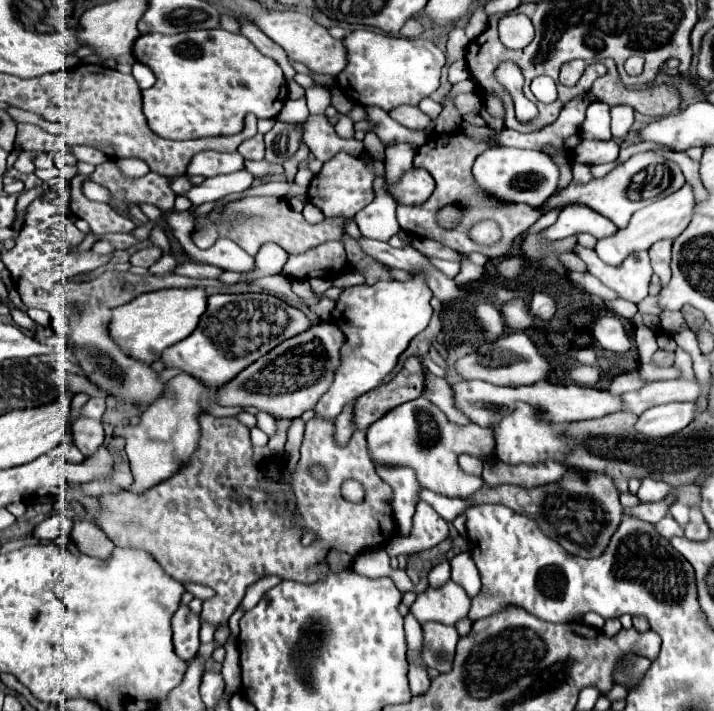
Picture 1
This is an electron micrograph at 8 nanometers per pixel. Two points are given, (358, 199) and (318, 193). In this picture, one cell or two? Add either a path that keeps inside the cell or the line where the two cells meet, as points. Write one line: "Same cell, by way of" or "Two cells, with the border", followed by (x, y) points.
Same cell, by way of (339, 194)

